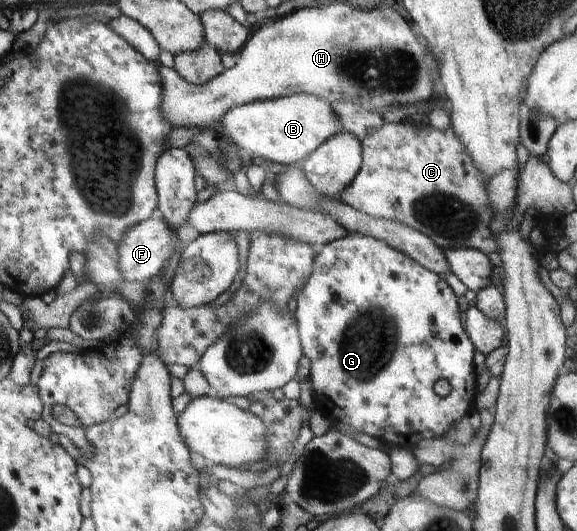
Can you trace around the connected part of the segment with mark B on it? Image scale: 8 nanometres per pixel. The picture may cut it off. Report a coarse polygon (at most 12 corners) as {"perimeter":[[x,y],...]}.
{"perimeter":[[306,93],[233,107],[213,131],[252,158],[303,162],[341,123]]}

